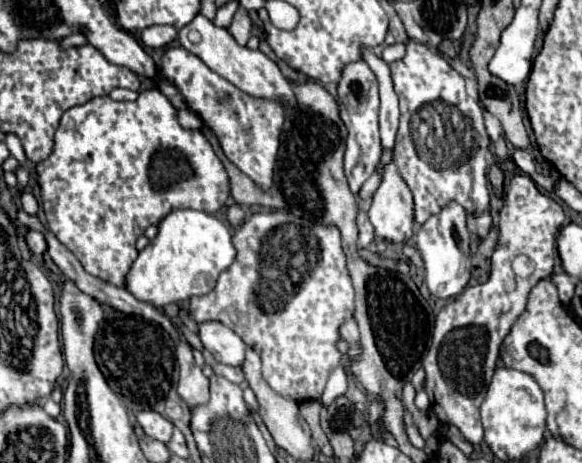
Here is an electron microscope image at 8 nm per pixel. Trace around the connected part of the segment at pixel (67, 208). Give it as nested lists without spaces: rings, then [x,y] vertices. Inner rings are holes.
[[[155,88],[141,92],[135,102],[115,102],[109,96],[91,98],[89,102],[85,102],[81,106],[69,108],[61,116],[59,128],[55,132],[55,144],[53,144],[51,156],[35,166],[35,180],[39,184],[41,202],[43,202],[43,210],[45,210],[45,222],[49,226],[49,230],[79,258],[79,262],[83,264],[83,268],[91,276],[103,278],[105,282],[111,282],[115,286],[123,286],[125,272],[131,268],[131,262],[137,258],[135,242],[145,232],[145,228],[149,224],[159,224],[169,212],[179,210],[179,208],[189,208],[189,210],[201,210],[201,212],[207,212],[207,214],[215,214],[227,202],[227,198],[229,198],[229,176],[227,176],[221,160],[215,156],[211,144],[207,142],[207,138],[203,136],[201,130],[185,130],[185,128],[181,128],[181,124],[175,118],[175,112],[177,110],[171,106],[171,102],[161,92],[157,92]]]

